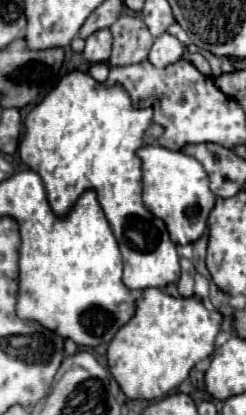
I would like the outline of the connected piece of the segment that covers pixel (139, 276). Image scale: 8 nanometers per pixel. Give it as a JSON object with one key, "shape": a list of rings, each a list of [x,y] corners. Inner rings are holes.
{"shape":[[[71,71],[61,77],[61,81],[45,95],[45,99],[31,109],[25,119],[25,137],[19,145],[21,161],[41,175],[49,205],[57,215],[65,215],[83,191],[97,191],[99,203],[123,255],[123,283],[133,291],[147,287],[163,289],[167,283],[179,281],[179,255],[175,243],[169,239],[165,223],[151,215],[141,201],[141,159],[137,157],[137,151],[143,147],[143,135],[151,125],[151,119],[153,109],[133,107],[123,85],[115,83],[107,87],[105,83],[95,81],[89,73]]]}

